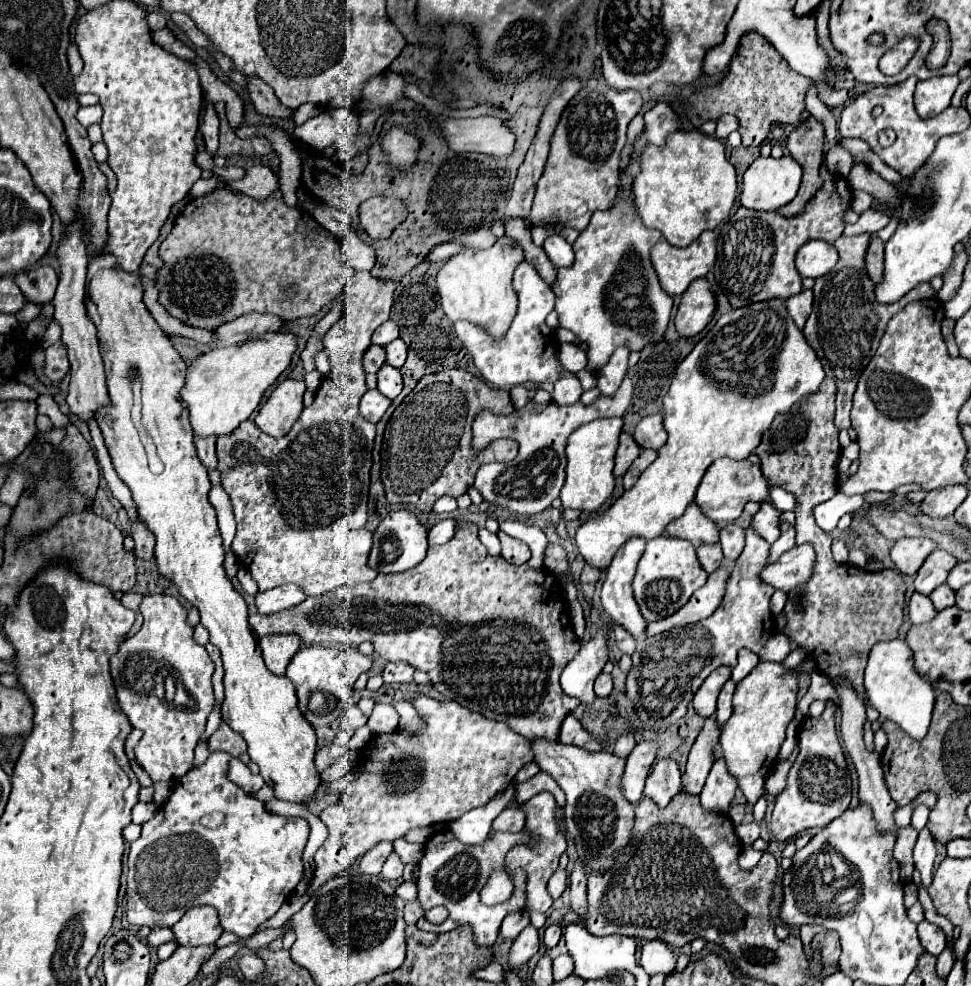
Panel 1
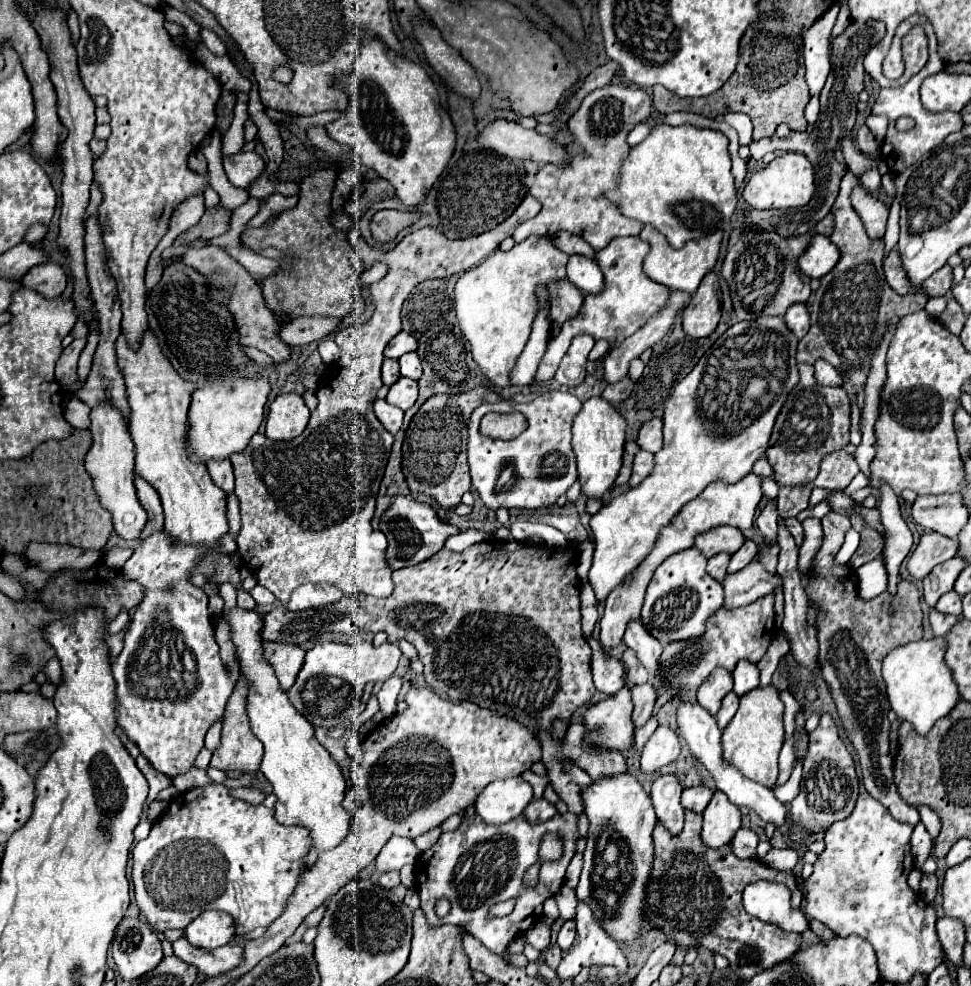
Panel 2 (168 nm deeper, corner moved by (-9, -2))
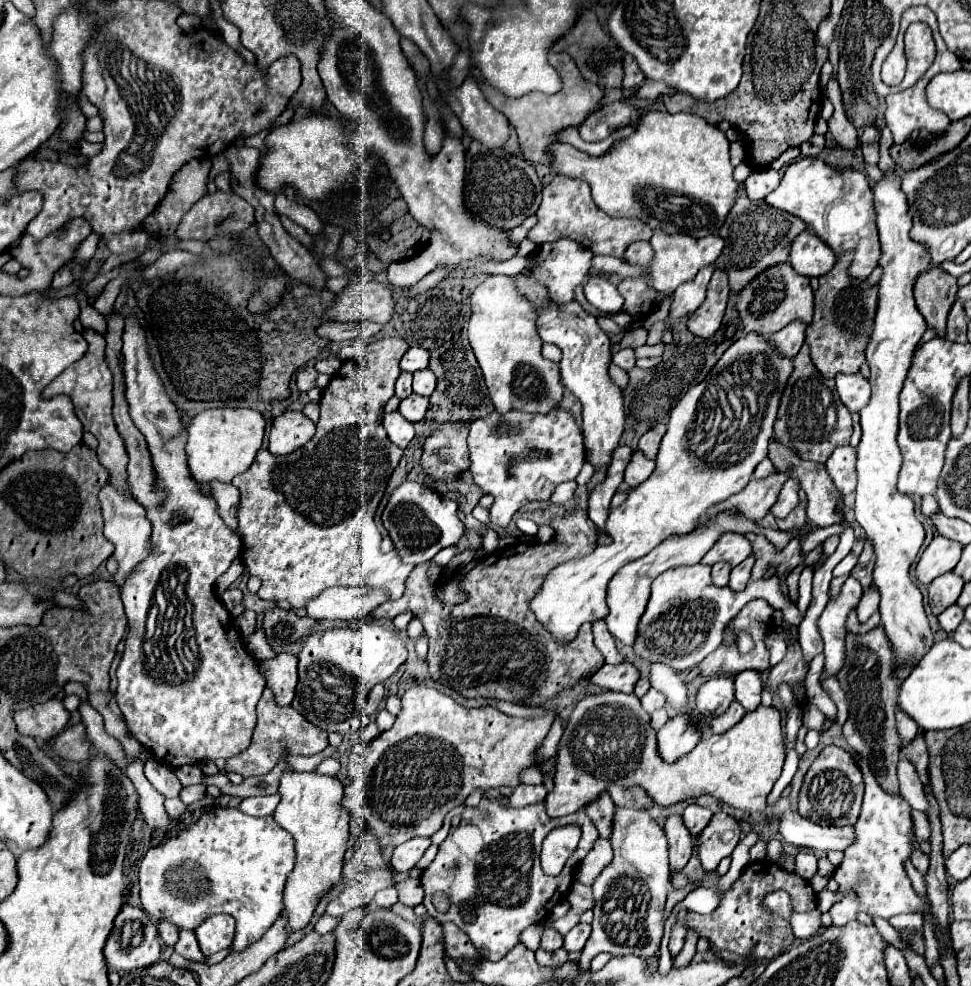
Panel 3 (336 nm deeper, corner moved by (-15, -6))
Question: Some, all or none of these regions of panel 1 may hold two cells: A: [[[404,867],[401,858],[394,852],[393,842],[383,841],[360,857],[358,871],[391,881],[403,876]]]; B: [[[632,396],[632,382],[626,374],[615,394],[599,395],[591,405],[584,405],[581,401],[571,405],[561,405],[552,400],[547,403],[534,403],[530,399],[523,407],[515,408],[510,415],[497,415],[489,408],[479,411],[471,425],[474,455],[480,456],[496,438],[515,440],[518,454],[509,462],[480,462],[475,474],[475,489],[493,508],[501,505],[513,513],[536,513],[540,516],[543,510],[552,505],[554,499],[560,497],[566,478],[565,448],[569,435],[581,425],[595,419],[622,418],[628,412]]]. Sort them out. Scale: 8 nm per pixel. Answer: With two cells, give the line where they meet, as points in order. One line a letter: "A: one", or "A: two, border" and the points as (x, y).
A: two, border (394, 852), (384, 861), (380, 875)
B: one

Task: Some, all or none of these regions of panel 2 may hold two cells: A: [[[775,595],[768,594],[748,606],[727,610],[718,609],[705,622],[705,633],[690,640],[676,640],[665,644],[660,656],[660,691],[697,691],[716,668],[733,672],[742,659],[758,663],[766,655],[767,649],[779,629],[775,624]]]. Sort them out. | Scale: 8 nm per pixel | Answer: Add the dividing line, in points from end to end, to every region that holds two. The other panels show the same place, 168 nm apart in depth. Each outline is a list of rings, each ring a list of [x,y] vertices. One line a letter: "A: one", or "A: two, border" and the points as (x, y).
A: one

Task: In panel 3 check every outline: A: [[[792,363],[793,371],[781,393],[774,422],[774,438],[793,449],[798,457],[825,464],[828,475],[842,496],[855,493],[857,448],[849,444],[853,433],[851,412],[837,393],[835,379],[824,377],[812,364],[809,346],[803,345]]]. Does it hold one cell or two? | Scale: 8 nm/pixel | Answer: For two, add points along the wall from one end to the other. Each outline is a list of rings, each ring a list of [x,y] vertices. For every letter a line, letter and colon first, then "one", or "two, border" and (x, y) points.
A: two, border (849, 444), (839, 446), (825, 461), (825, 464)

